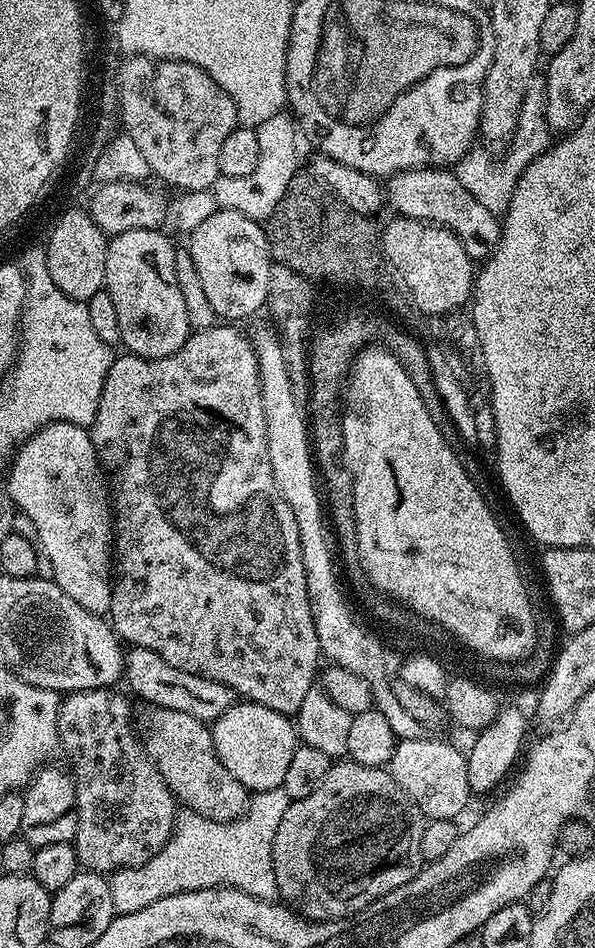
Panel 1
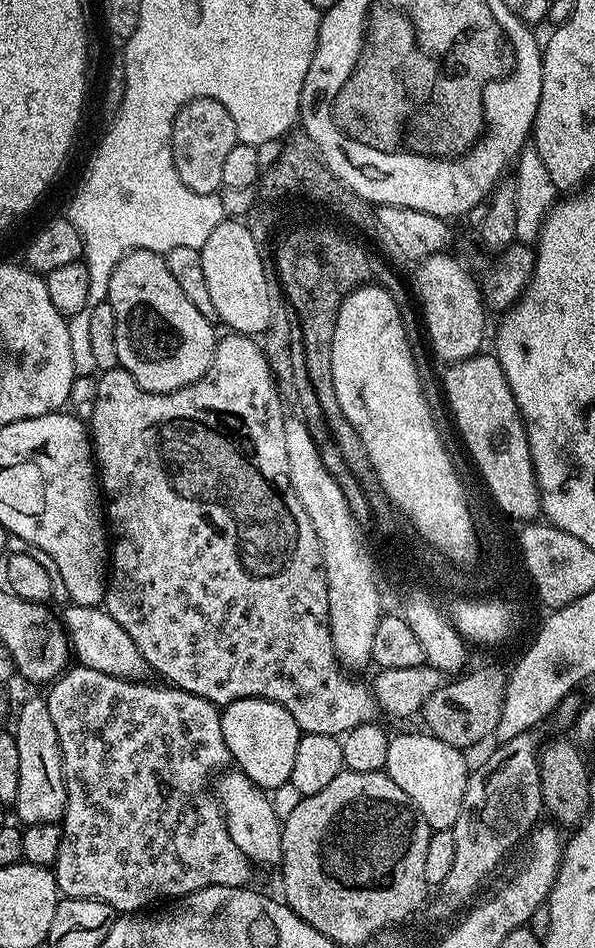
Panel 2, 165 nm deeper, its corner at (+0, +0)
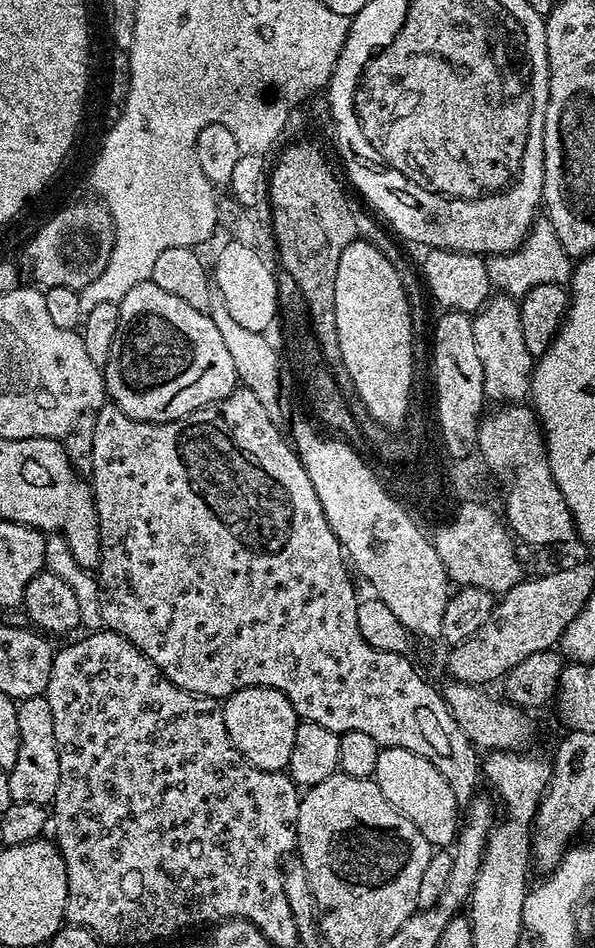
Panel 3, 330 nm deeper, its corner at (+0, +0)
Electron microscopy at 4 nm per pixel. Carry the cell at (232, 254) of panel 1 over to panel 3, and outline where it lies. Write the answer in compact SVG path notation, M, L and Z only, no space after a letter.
M229 239L229 244L216 256L216 265L211 265L210 276L214 281L215 291L219 299L226 302L226 310L230 315L246 326L246 330L267 333L268 327L278 320L278 295L276 296L276 280L268 269L268 264L252 249L251 243Z

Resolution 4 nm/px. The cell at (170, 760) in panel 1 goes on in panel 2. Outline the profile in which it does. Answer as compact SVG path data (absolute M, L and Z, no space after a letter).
M224 770L215 777L214 795L220 802L220 811L234 838L234 846L242 850L244 857L253 865L275 869L282 858L280 845L281 820L276 816L269 793L260 788L239 770Z

